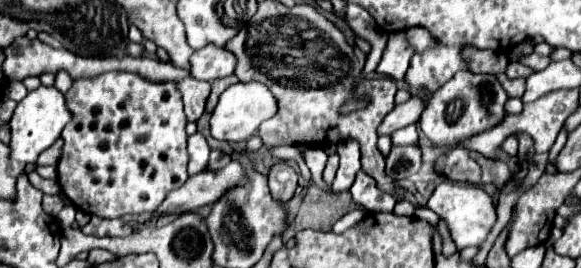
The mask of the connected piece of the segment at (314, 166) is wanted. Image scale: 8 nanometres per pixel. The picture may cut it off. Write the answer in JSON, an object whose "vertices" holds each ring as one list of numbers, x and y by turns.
{"vertices":[[307,147,303,152,303,158,307,164,312,175,314,183,326,192,332,191,331,186,328,185,322,177,323,170,326,166,328,155,319,147]]}

